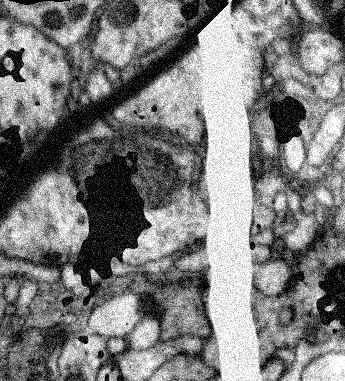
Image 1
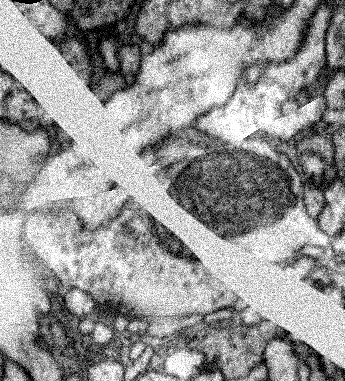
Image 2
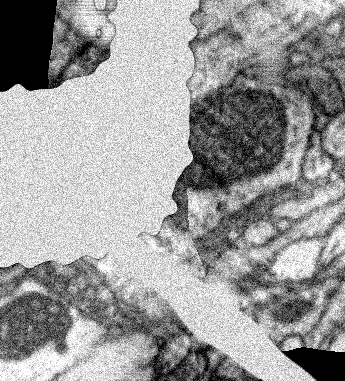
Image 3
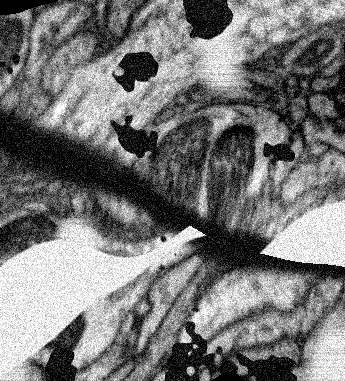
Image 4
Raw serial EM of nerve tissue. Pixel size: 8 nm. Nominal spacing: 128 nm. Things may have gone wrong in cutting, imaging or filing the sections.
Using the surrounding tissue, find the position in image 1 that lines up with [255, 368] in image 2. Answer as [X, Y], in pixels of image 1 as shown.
[189, 321]

